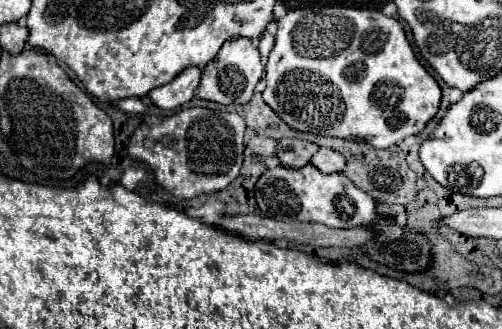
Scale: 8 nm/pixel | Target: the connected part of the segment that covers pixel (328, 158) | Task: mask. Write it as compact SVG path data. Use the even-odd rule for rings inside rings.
M320 147L310 163L324 173L342 173L346 167L346 157L340 151Z

